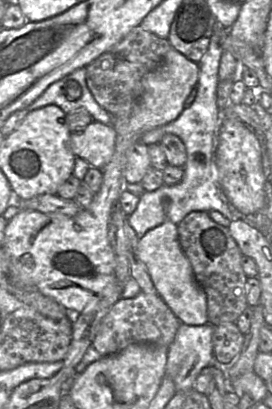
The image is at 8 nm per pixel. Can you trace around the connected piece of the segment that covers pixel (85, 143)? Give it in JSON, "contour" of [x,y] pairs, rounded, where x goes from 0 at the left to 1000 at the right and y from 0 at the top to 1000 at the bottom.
{"contour":[[[349,293],[257,328],[268,377],[357,413],[375,413],[408,391],[423,345],[426,320],[415,308]]]}

